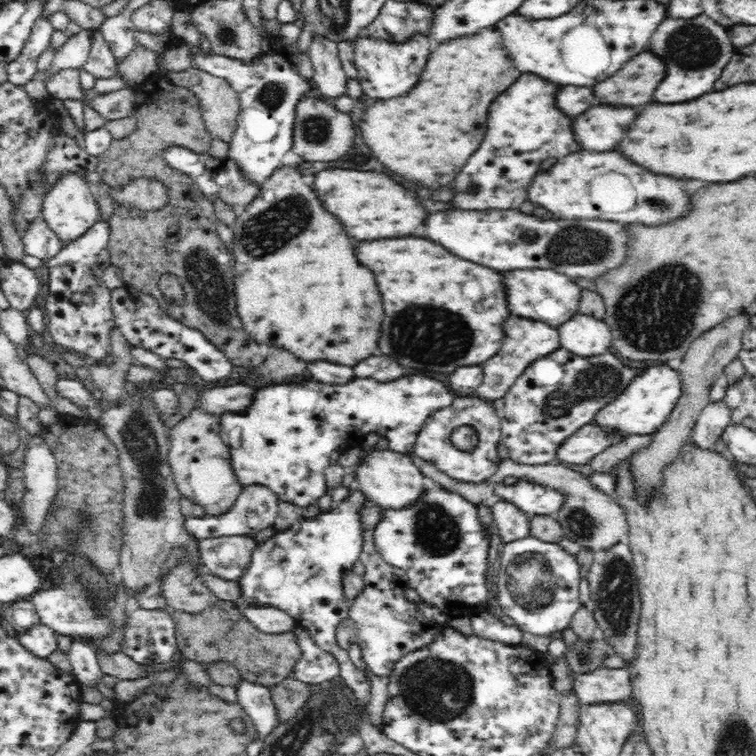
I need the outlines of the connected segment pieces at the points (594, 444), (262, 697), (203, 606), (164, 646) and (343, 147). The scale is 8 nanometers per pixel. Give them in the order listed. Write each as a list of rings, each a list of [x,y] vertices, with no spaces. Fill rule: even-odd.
[[[585,424],[566,440],[562,440],[554,450],[553,461],[568,466],[588,466],[592,458],[604,452],[609,446],[618,443],[594,425]]]
[[[244,681],[237,688],[237,700],[250,715],[259,736],[267,737],[280,726],[282,720],[269,687]]]
[[[190,560],[174,567],[165,578],[163,597],[169,607],[190,614],[211,609],[219,599],[190,570]]]
[[[138,607],[134,611],[131,608],[128,611],[129,618],[127,620],[127,628],[125,630],[125,641],[122,645],[122,652],[130,656],[134,661],[140,664],[157,664],[170,662],[171,657],[178,652],[176,647],[176,639],[174,632],[174,621],[170,617],[170,613],[166,609],[143,609]]]
[[[304,96],[294,107],[292,120],[292,150],[304,160],[312,162],[328,162],[346,154],[352,146],[354,126],[348,113],[341,112],[330,98],[310,98]]]

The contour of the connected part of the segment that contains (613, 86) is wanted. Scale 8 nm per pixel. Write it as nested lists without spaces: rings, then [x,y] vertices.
[[[642,52],[634,56],[622,70],[592,86],[594,98],[606,106],[642,106],[652,100],[652,92],[664,78],[662,62]]]

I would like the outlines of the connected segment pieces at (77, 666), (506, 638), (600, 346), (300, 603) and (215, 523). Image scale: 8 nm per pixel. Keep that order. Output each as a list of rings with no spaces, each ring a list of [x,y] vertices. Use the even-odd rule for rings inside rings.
[[[82,636],[71,637],[71,648],[67,656],[74,668],[73,674],[77,680],[94,687],[102,676],[95,654],[96,648]]]
[[[481,609],[478,614],[471,615],[470,618],[473,631],[478,637],[494,643],[506,644],[511,648],[521,646],[523,632],[514,625],[505,625],[495,615],[486,612],[484,609]]]
[[[577,313],[562,324],[555,326],[562,348],[582,356],[604,354],[611,346],[610,327],[593,315]]]
[[[353,489],[347,500],[339,503],[338,508],[334,508],[328,514],[316,514],[312,520],[302,520],[286,532],[277,532],[266,542],[257,544],[251,553],[250,563],[244,568],[242,576],[238,578],[239,598],[232,600],[238,609],[269,609],[274,608],[289,614],[296,625],[306,629],[312,640],[321,650],[332,654],[340,661],[340,676],[345,680],[347,686],[355,694],[358,701],[362,701],[362,708],[368,699],[368,681],[364,673],[353,663],[348,650],[343,650],[339,645],[337,628],[341,622],[349,616],[351,601],[345,594],[345,581],[348,574],[352,574],[354,564],[359,562],[359,555],[362,553],[363,539],[361,536],[361,525],[359,522],[360,502],[365,498],[360,491]]]
[[[262,485],[247,486],[241,490],[228,512],[214,516],[207,515],[198,520],[186,517],[183,526],[190,535],[194,535],[198,539],[216,536],[254,535],[258,531],[274,526],[279,512],[279,501],[278,495],[268,487]]]

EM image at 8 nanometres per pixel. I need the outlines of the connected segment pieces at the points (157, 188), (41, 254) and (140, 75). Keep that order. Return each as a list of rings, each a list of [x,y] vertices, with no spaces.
[[[139,178],[122,190],[114,191],[113,198],[117,198],[118,202],[123,202],[126,206],[133,204],[137,208],[150,210],[166,204],[166,189],[158,181]]]
[[[44,220],[32,225],[22,236],[24,254],[41,261],[54,258],[64,248],[65,243]]]
[[[137,46],[124,60],[117,66],[117,72],[124,75],[127,86],[132,86],[134,82],[143,84],[149,76],[156,73],[158,55],[153,51]]]

